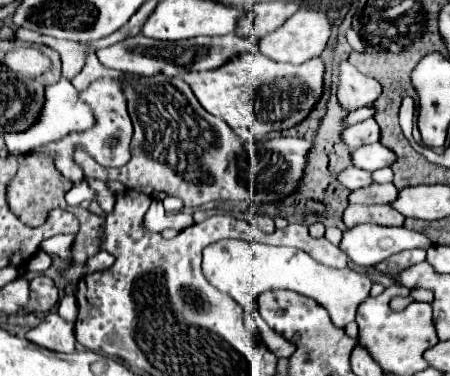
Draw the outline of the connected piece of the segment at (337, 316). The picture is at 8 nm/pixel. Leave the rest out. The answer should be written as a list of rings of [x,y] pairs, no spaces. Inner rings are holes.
[[[220,239],[204,249],[202,259],[202,271],[204,277],[220,291],[230,295],[236,303],[244,307],[244,311],[254,315],[254,321],[260,329],[260,337],[264,345],[276,355],[276,357],[290,357],[294,353],[294,345],[286,341],[282,335],[272,333],[272,329],[260,319],[258,315],[258,295],[268,289],[292,289],[300,295],[316,299],[320,305],[324,305],[330,311],[332,323],[336,327],[346,327],[356,317],[358,305],[368,297],[370,291],[370,277],[364,271],[356,269],[332,269],[326,267],[312,257],[308,257],[304,251],[294,247],[274,247],[274,245],[262,245],[262,243],[248,243],[244,239]]]

